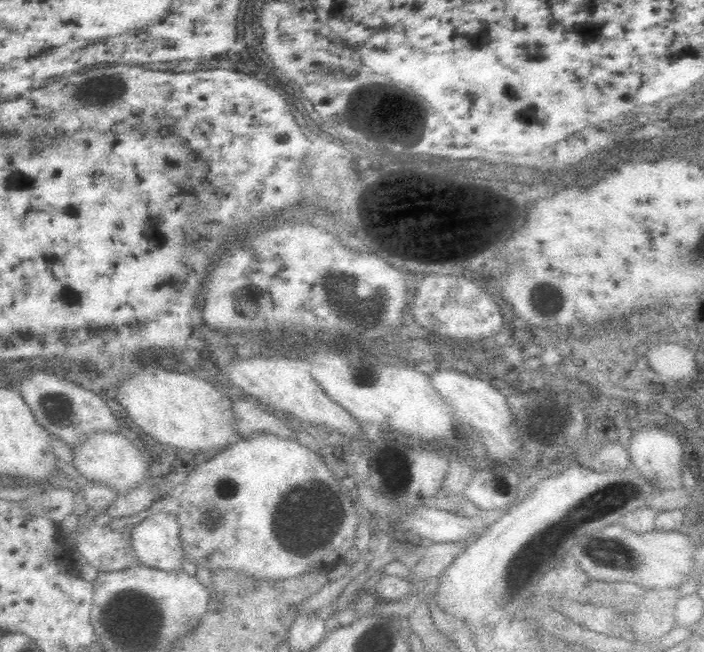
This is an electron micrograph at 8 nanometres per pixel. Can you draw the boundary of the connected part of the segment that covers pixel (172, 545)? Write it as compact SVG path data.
M155 510L146 520L134 523L131 547L140 565L180 570L184 550L177 515Z

